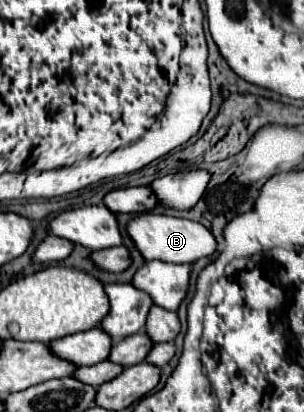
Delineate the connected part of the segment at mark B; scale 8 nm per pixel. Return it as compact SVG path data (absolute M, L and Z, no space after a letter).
M142 213L128 221L128 235L134 239L136 249L142 253L146 261L166 261L166 263L192 263L200 257L208 257L216 249L216 239L206 227L200 223L192 223L188 219L170 217L164 213Z

